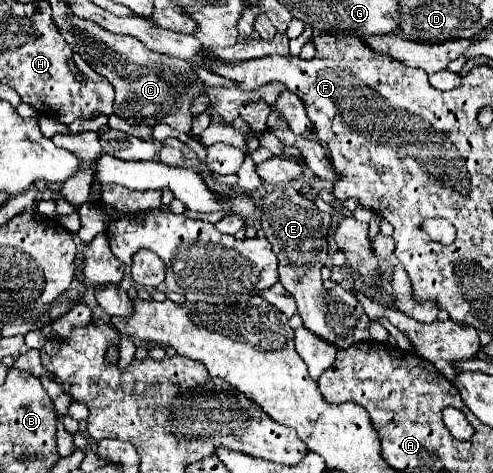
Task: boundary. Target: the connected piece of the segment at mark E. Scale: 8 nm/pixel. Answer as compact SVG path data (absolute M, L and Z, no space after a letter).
M293 186L273 188L261 200L259 208L259 224L263 228L265 238L271 242L273 252L279 258L279 282L295 296L303 326L319 338L331 342L339 350L345 350L355 342L369 340L369 316L363 312L353 292L341 288L341 298L337 298L333 292L327 292L321 282L319 270L327 262L325 238L331 226L331 216L327 212L321 212Z

